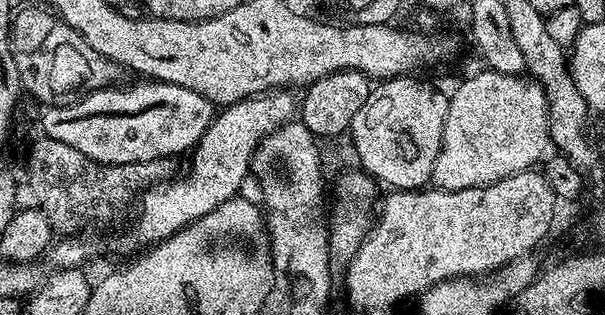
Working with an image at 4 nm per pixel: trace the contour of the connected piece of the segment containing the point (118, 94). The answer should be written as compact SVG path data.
M151 78L141 79L141 84L132 84L129 88L109 86L99 88L96 92L87 93L75 102L64 102L61 108L48 106L41 118L43 135L58 138L58 142L66 142L74 146L86 158L98 161L99 164L137 164L151 160L167 160L175 157L175 152L187 153L206 134L206 130L214 119L214 106L202 94L194 94L194 90L186 90L186 86L167 84Z

